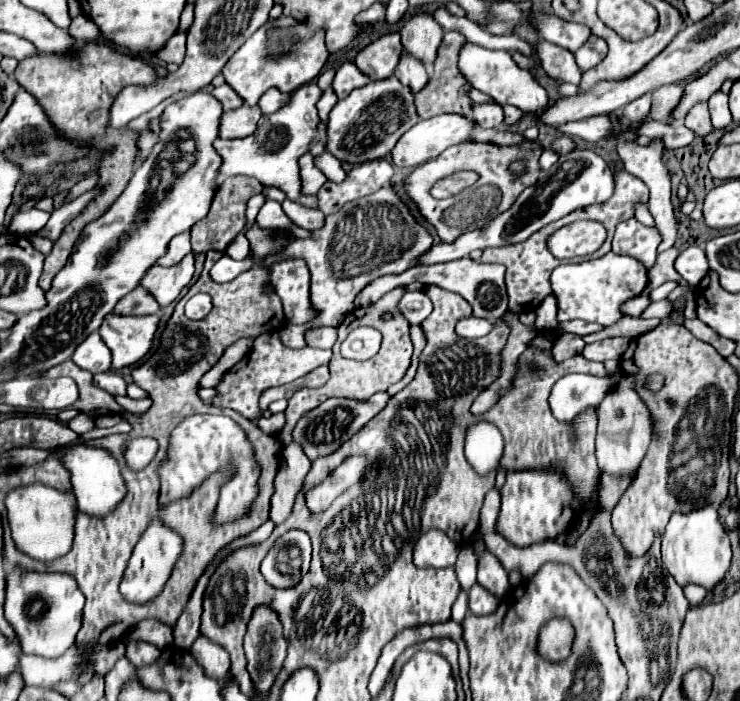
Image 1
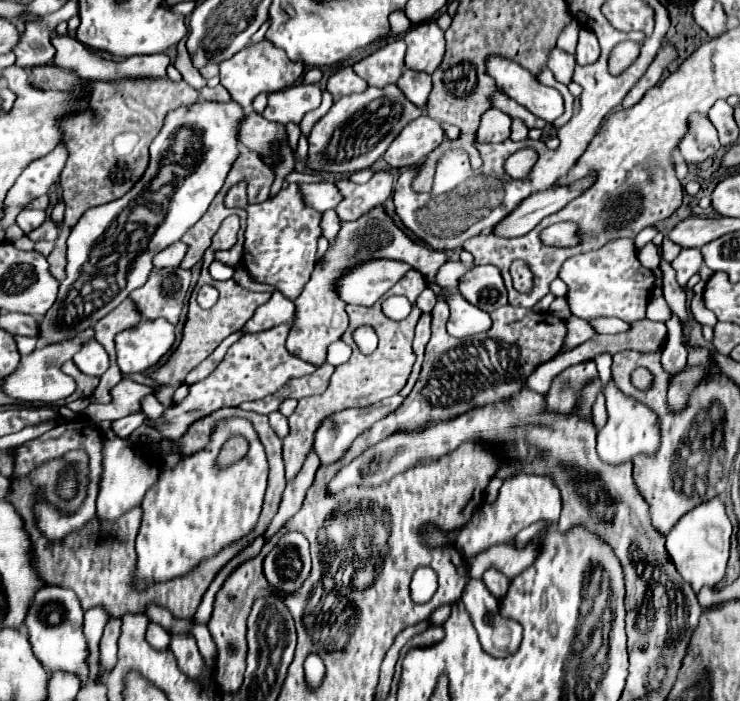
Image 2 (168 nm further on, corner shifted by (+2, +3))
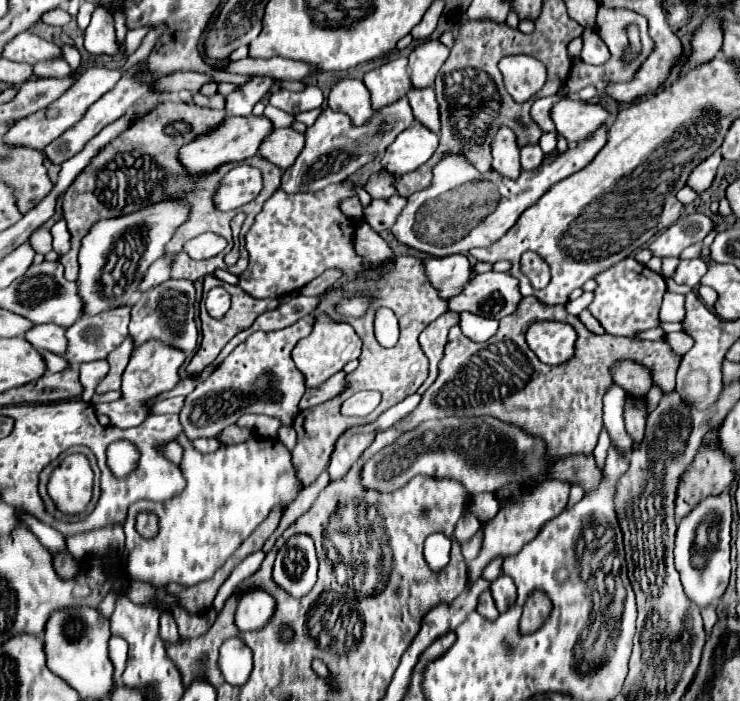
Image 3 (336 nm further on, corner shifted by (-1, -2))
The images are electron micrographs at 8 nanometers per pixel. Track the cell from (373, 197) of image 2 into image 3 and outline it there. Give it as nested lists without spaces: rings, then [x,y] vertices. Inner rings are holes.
[[[399,194],[385,200],[373,198],[367,206],[363,206],[363,218],[375,232],[383,232],[395,224],[403,206],[405,206],[405,198]]]

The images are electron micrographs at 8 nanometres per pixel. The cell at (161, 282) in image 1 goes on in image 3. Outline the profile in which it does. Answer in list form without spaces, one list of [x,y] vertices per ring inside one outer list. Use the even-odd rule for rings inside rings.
[[[167,280],[155,286],[149,292],[143,292],[141,298],[131,308],[129,334],[137,344],[143,344],[149,338],[165,340],[185,352],[195,352],[197,346],[197,326],[193,320],[193,302],[195,302],[195,286],[189,280]]]

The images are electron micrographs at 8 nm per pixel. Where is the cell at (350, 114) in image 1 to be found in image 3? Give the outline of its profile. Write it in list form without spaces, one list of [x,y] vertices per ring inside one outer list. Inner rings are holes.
[[[401,98],[395,104],[375,110],[369,122],[365,122],[363,126],[353,126],[349,116],[345,116],[343,112],[333,112],[331,108],[325,108],[317,118],[317,122],[305,132],[305,144],[309,146],[309,150],[301,150],[293,168],[283,172],[281,188],[289,194],[315,192],[329,184],[345,182],[361,168],[365,168],[369,162],[383,156],[389,144],[393,144],[393,140],[397,138],[397,134],[407,130],[413,122],[415,118],[407,98]]]

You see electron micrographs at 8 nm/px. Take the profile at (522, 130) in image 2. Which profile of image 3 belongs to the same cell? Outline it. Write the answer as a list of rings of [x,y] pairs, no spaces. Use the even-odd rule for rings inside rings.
[[[529,144],[521,148],[521,166],[525,170],[533,170],[541,160],[543,160],[543,150],[539,148],[539,144]]]

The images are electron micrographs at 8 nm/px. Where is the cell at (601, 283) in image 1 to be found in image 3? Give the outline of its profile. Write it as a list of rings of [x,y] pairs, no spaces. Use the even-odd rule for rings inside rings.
[[[627,256],[625,260],[599,272],[595,276],[595,282],[597,282],[597,288],[593,292],[595,298],[587,306],[587,310],[599,320],[607,334],[635,336],[639,330],[655,328],[659,324],[659,306],[667,290],[665,278],[649,270],[647,266],[639,264],[635,256]]]

